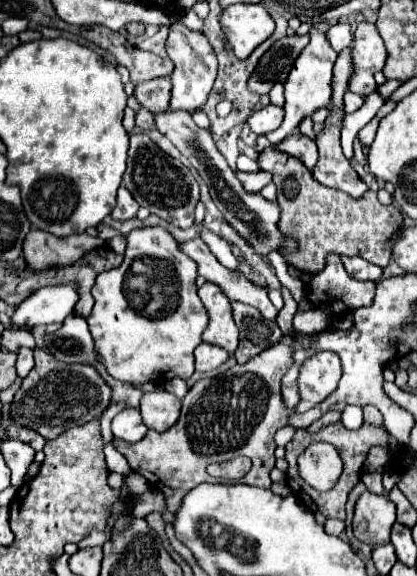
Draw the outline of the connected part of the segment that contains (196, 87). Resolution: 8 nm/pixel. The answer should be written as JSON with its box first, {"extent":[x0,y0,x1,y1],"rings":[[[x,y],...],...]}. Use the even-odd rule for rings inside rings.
{"extent":[167,25,217,113],"rings":[[[171,25],[169,39],[167,39],[167,55],[175,63],[175,69],[171,73],[173,91],[171,91],[169,109],[175,109],[175,111],[185,109],[189,113],[193,113],[195,109],[201,109],[217,77],[217,57],[213,53],[211,43],[201,31],[193,31],[185,25]]]}

